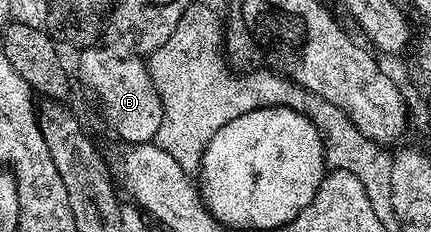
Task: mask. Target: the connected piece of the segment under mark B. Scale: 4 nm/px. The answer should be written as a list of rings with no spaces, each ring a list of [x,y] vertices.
[[[104,46],[87,47],[77,59],[81,79],[97,94],[101,111],[109,127],[122,144],[151,143],[156,140],[159,125],[163,125],[163,105],[149,76],[146,60],[131,55],[117,55]]]

